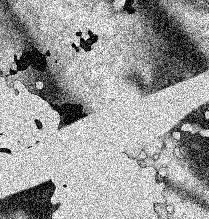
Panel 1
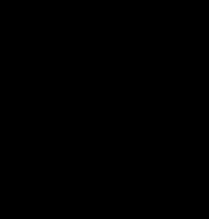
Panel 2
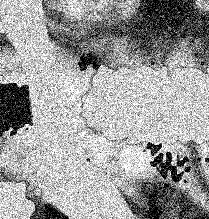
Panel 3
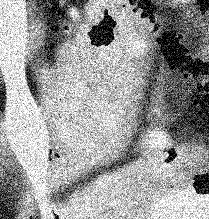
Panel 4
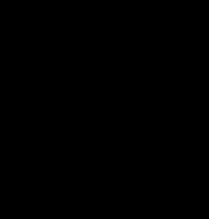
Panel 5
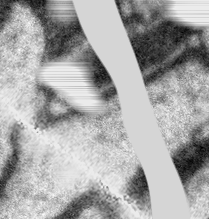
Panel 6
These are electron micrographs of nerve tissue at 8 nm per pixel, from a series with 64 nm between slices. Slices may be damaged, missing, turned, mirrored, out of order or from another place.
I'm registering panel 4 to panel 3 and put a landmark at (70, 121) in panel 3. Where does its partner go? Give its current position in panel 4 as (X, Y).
(85, 63)

